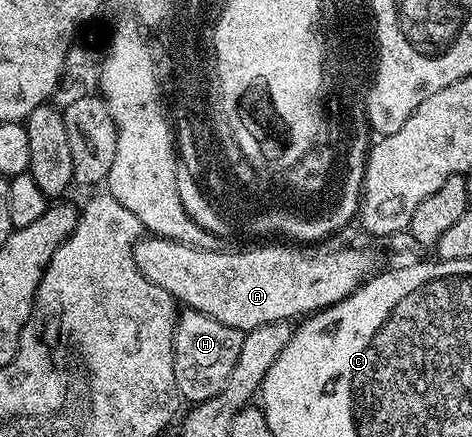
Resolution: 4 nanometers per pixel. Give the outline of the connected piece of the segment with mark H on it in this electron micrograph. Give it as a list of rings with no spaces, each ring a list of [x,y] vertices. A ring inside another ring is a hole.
[[[184,309],[178,315],[174,330],[173,372],[174,383],[186,403],[194,404],[212,398],[223,390],[237,356],[241,356],[243,335],[244,331],[195,310]]]

